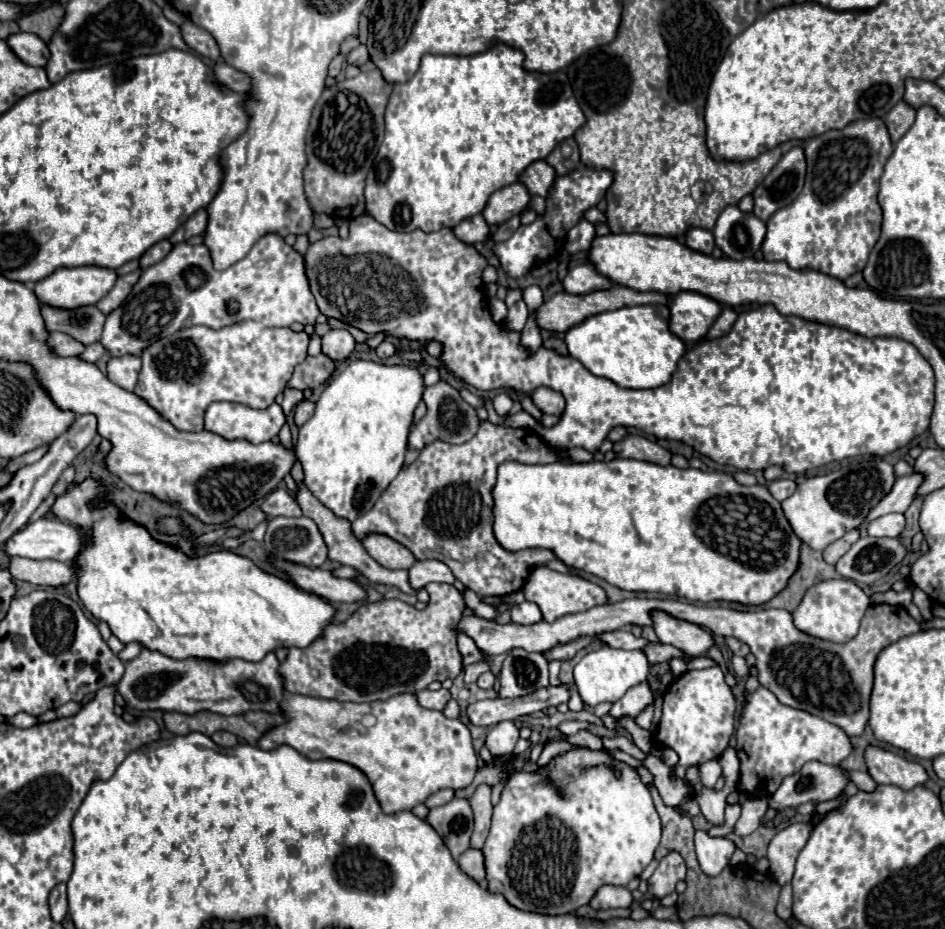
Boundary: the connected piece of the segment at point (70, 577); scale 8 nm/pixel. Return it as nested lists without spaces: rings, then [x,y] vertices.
[[[24,557],[10,559],[10,573],[18,581],[30,581],[34,585],[62,585],[74,581],[74,567],[72,563],[60,561],[34,561]]]

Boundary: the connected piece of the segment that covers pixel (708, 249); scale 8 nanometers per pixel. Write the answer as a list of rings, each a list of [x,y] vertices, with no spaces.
[[[692,229],[692,231],[688,231],[686,233],[686,245],[690,249],[694,249],[694,251],[704,253],[704,255],[710,255],[714,251],[714,247],[716,247],[712,233],[706,231],[706,229]]]

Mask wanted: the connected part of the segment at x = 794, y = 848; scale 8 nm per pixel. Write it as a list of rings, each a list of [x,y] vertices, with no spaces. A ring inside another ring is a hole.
[[[794,823],[782,829],[768,845],[768,861],[770,861],[770,877],[778,885],[788,885],[794,875],[794,863],[798,851],[805,845],[812,826],[806,823]]]

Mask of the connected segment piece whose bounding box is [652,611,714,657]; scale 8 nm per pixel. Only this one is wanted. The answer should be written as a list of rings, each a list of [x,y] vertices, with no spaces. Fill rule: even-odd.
[[[662,611],[652,613],[652,619],[654,619],[652,627],[654,627],[658,639],[662,643],[674,645],[676,649],[684,651],[686,655],[702,657],[714,647],[712,633],[708,633],[706,629],[702,629],[694,623],[670,617],[668,613],[662,613]]]

